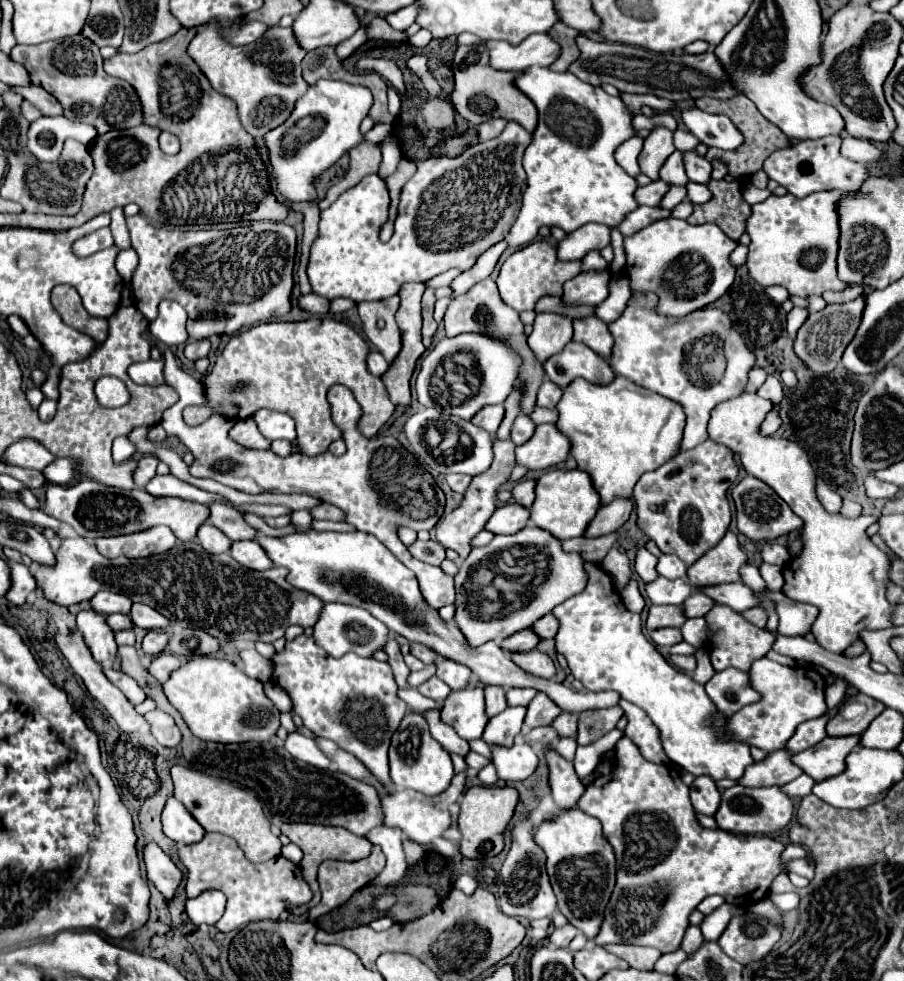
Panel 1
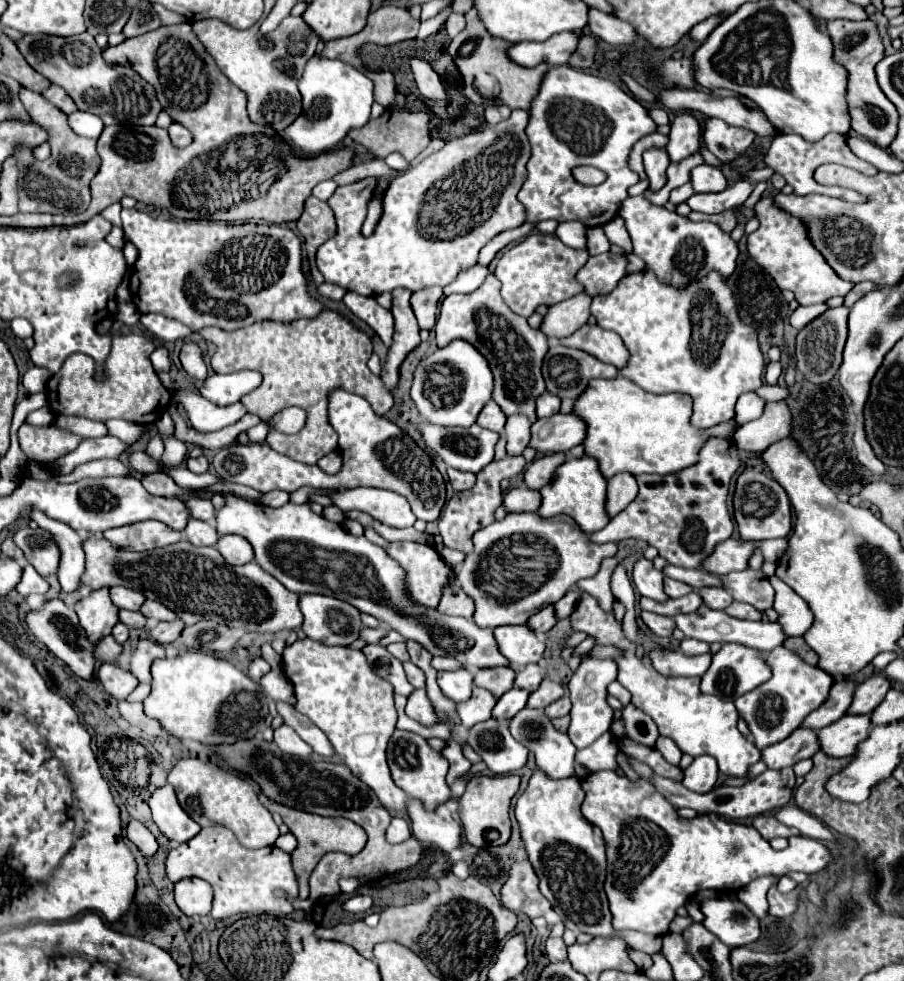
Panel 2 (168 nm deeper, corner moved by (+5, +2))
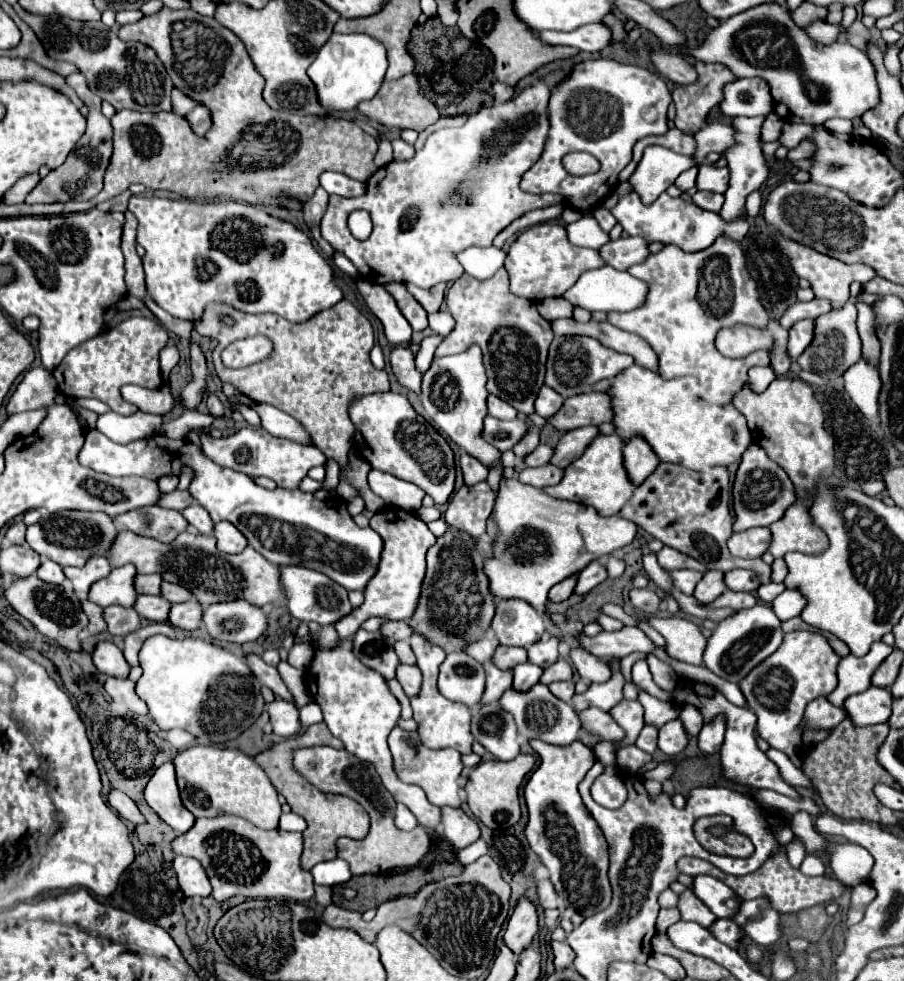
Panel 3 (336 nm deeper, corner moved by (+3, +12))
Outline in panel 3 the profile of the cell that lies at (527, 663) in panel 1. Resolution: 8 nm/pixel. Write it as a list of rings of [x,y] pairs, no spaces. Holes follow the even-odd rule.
[[[501,600],[497,602],[491,630],[503,646],[529,648],[545,634],[545,620],[525,600]]]

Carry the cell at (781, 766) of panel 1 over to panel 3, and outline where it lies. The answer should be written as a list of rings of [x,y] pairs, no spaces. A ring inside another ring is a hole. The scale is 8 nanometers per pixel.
[[[819,696],[813,700],[805,710],[805,720],[801,722],[801,732],[809,728],[821,728],[821,730],[833,730],[841,720],[845,720],[845,710],[829,704],[825,696]]]

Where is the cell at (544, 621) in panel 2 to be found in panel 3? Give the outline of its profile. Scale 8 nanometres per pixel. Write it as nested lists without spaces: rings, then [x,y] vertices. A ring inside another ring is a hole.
[[[577,574],[555,584],[551,590],[549,590],[549,600],[551,602],[563,602],[567,600],[571,594],[573,594],[573,588],[575,588],[575,580],[577,580]]]

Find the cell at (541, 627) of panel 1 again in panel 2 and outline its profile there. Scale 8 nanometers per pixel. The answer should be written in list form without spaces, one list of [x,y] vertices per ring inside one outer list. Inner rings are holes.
[[[569,590],[559,602],[555,602],[555,612],[559,614],[559,618],[571,616],[571,612],[575,610],[579,598],[581,598],[581,590]]]

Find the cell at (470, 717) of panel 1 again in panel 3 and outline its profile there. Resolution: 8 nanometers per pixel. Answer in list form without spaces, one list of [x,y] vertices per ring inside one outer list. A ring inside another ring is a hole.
[[[485,662],[483,666],[487,666],[487,686],[485,686],[485,692],[481,696],[481,704],[493,704],[501,698],[501,694],[505,690],[511,688],[513,674],[511,672],[501,672],[491,662]]]

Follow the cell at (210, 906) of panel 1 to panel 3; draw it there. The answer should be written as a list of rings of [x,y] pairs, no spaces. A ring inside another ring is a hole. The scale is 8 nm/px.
[[[177,856],[173,862],[173,868],[177,872],[177,880],[179,880],[179,886],[185,896],[207,898],[211,894],[209,878],[207,878],[203,866],[195,858]]]

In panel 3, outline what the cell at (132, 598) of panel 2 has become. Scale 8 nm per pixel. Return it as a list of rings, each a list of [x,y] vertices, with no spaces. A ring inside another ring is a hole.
[[[137,574],[135,576],[135,588],[137,594],[159,594],[161,574]]]

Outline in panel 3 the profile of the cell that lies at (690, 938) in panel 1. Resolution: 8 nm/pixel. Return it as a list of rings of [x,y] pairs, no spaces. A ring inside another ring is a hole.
[[[667,888],[667,890],[663,890],[661,896],[659,896],[659,904],[661,904],[661,908],[677,908],[679,896],[677,896],[671,888]]]

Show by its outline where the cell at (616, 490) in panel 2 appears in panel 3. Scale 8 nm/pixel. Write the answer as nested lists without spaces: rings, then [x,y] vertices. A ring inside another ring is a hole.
[[[631,438],[623,446],[623,466],[631,484],[639,486],[653,472],[653,468],[657,468],[657,464],[659,460],[655,452],[649,448],[649,444],[645,444],[645,440]]]

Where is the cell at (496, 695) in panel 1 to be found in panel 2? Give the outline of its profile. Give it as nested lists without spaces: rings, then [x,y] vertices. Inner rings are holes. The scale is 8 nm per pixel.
[[[497,666],[497,668],[479,668],[475,672],[475,684],[491,690],[497,698],[501,698],[507,690],[513,688],[515,670],[509,666]]]

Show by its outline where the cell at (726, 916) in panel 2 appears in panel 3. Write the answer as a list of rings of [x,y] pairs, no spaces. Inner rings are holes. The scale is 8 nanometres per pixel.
[[[697,876],[693,882],[693,892],[717,918],[733,920],[739,912],[739,896],[721,880],[715,880],[711,876]]]

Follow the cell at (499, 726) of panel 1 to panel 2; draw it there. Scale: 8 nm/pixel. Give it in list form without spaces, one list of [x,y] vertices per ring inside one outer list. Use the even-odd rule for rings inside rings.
[[[511,688],[509,692],[505,692],[499,698],[497,706],[493,708],[493,716],[495,718],[511,718],[511,716],[515,716],[519,710],[525,708],[527,698],[529,698],[527,690],[523,690],[523,688]]]

